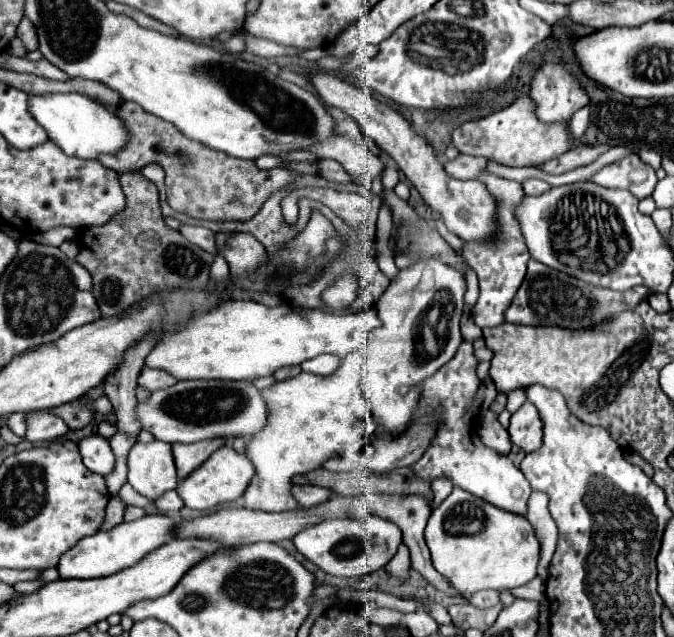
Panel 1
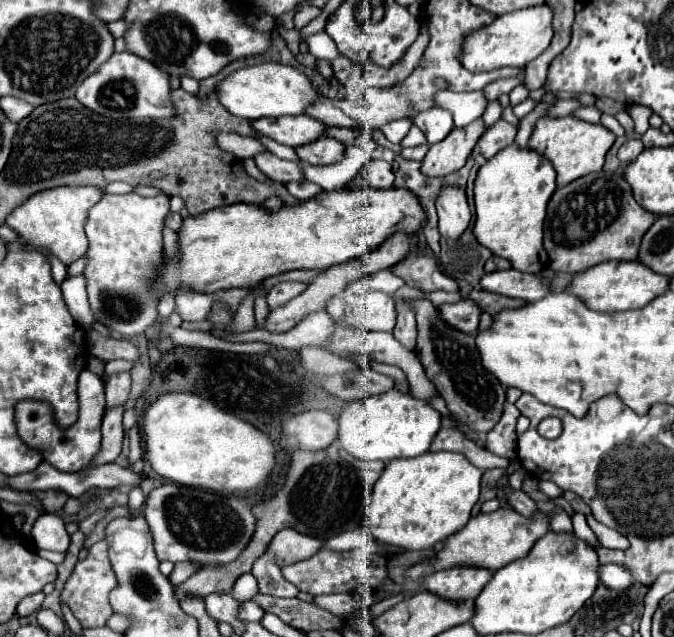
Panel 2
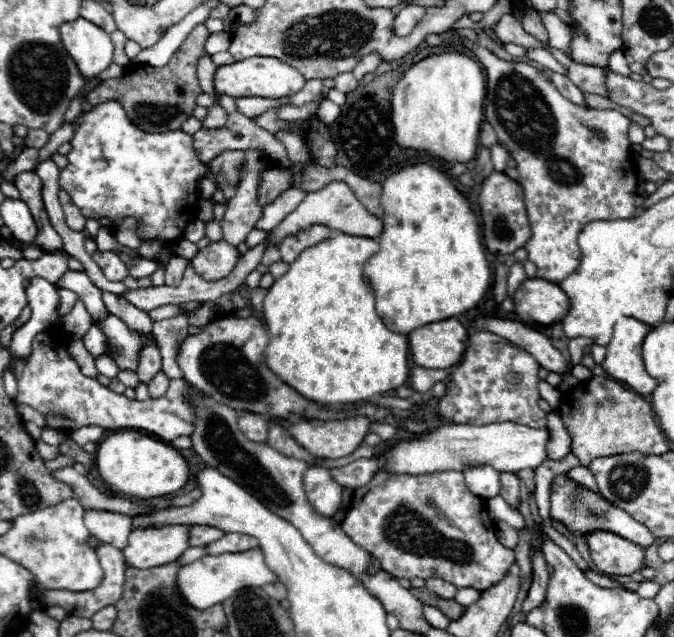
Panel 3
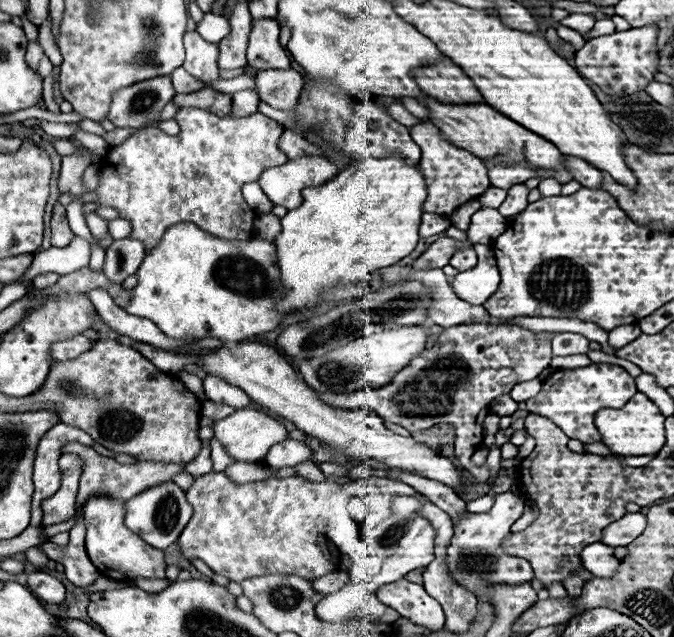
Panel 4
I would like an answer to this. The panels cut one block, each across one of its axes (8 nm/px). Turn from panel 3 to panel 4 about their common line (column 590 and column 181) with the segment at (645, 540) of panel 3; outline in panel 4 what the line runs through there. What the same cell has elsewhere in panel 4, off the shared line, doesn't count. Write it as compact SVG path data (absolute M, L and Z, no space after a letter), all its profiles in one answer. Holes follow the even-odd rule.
M164 484L156 488L148 488L136 498L126 502L126 526L136 532L144 542L148 542L154 548L168 548L176 542L180 536L180 530L190 522L192 518L192 506L186 502L184 492L176 484ZM136 502L152 502L152 510L136 510Z

